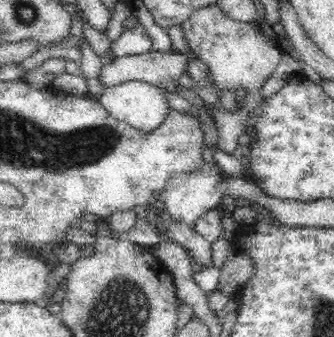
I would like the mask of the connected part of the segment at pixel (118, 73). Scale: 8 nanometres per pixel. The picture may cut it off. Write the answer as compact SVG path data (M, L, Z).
M175 49L170 54L158 54L152 50L148 54L122 56L105 62L97 80L102 90L130 81L142 81L176 91L178 82L186 80L186 68L185 56L175 52Z

